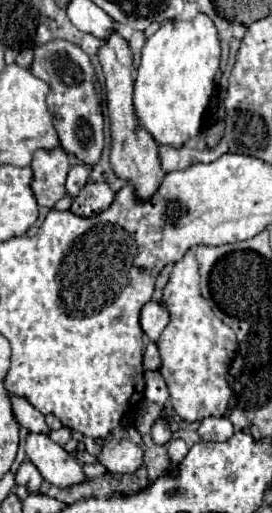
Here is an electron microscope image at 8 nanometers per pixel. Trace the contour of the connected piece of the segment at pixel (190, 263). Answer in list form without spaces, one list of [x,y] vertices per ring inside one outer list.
[[[189,250],[183,260],[173,266],[171,278],[163,292],[163,306],[169,310],[171,320],[157,340],[157,348],[161,354],[159,372],[163,374],[171,392],[169,402],[177,416],[185,422],[223,416],[231,398],[227,372],[237,354],[239,342],[235,338],[235,332],[219,318],[215,318],[211,306],[201,296],[199,264],[193,250]]]

